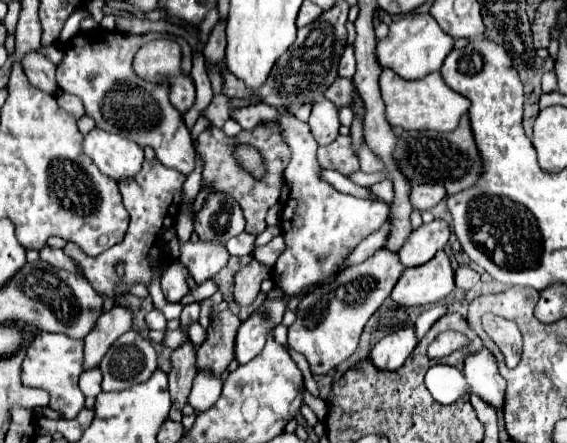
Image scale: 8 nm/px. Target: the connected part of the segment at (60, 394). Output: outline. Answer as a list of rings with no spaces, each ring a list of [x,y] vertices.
[[[36,334],[36,342],[28,348],[22,364],[22,382],[26,386],[42,388],[50,394],[50,408],[64,418],[72,420],[84,408],[84,394],[78,388],[78,376],[82,374],[82,340],[72,340],[64,334]]]

